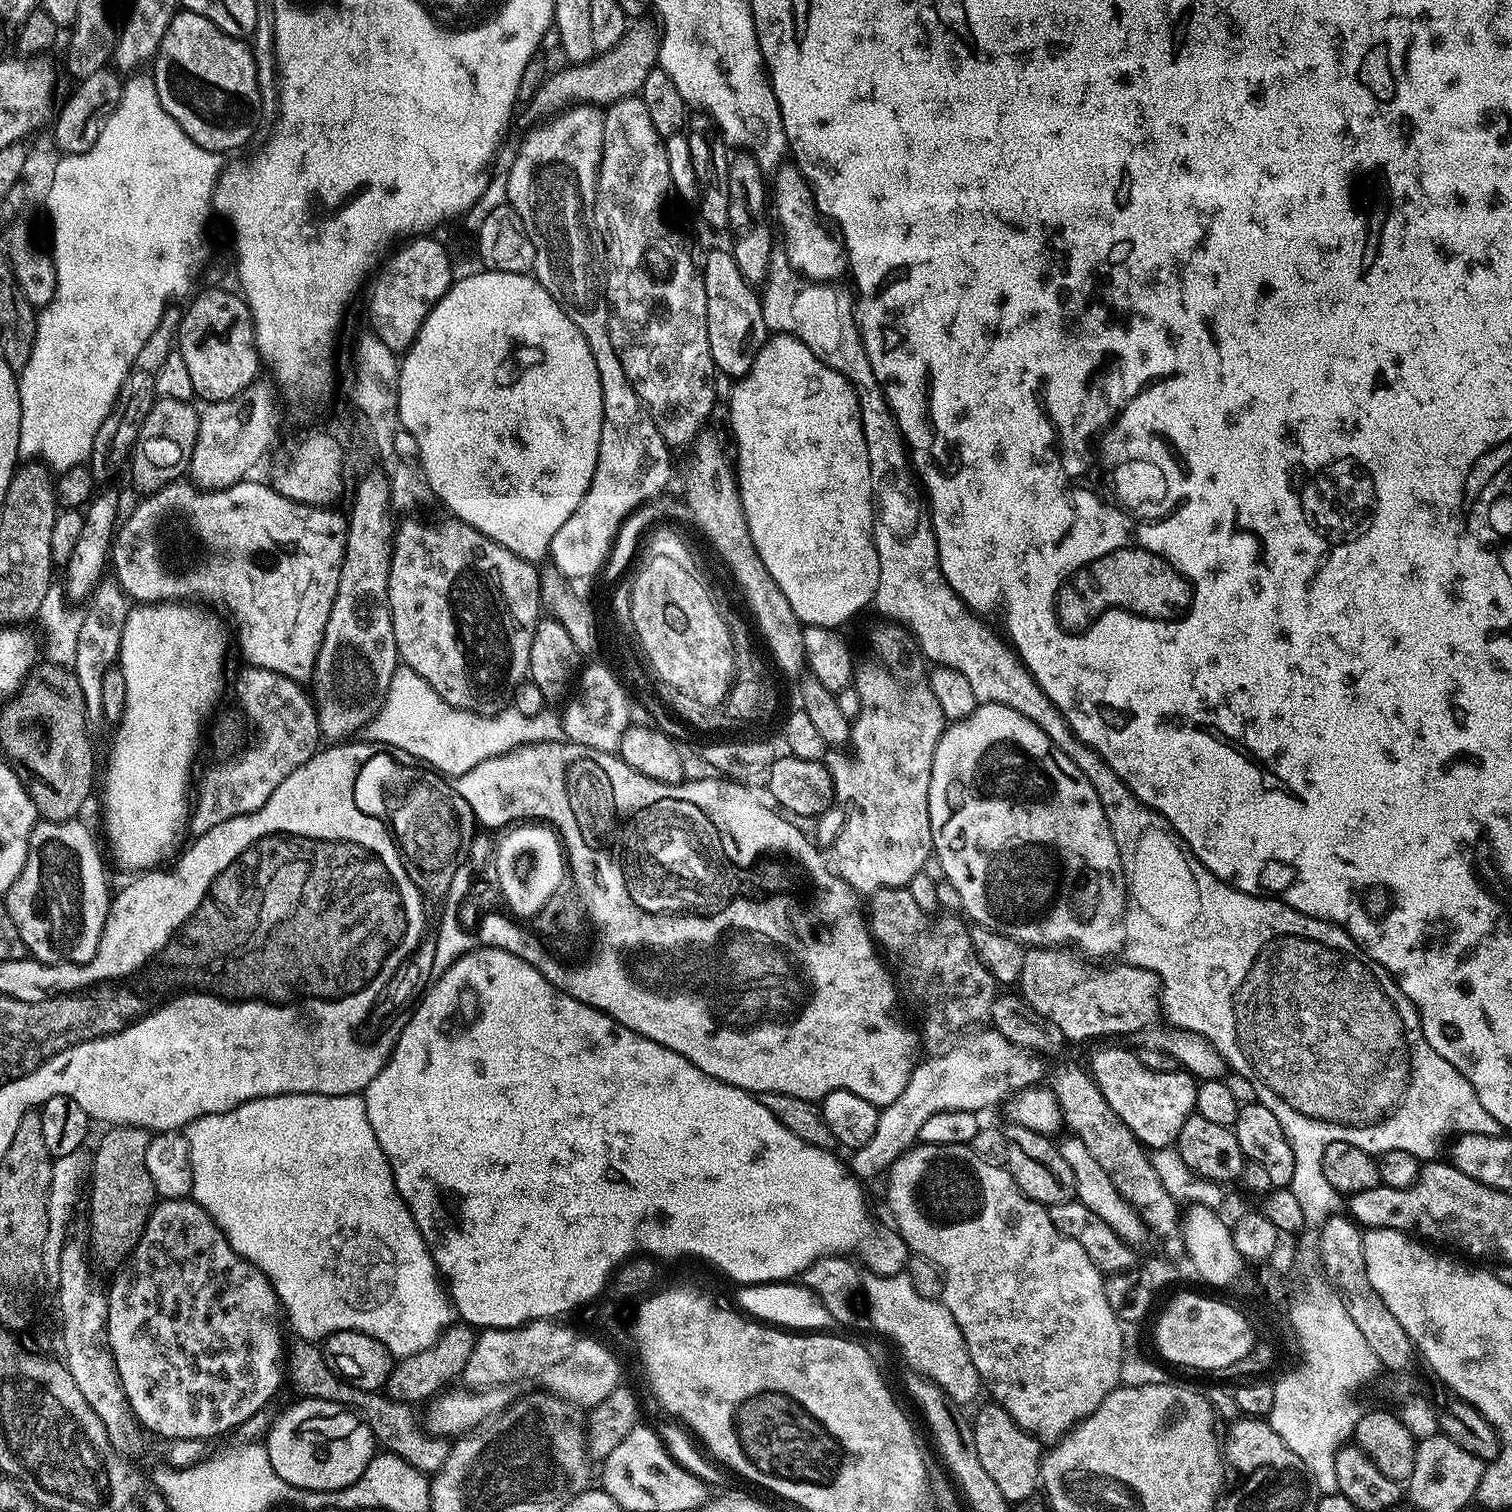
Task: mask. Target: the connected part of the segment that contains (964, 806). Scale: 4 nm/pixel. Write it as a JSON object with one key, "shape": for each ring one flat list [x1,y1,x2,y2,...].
{"shape":[[980,704,974,714,965,720,952,722,945,727,940,736,938,746,934,750,934,766,930,774,930,790,928,791,928,809,930,810,930,834,934,860,940,863,946,879,952,883,964,912,973,921,973,925,988,928,991,932,1005,936,1014,943,1028,948,1063,949,1064,944,1073,944,1081,948,1088,956,1108,956,1111,952,1119,953,1124,942,1121,924,1121,909,1116,909,1116,900,1123,901,1126,896,1124,867,1118,854,1118,846,1114,842,1114,834,1106,822,1106,814,1102,810,1102,802,1098,802,1098,794,1094,794,1094,786,1074,766,1074,762,1042,731,1030,718,1018,714,1010,706,1001,704]]}

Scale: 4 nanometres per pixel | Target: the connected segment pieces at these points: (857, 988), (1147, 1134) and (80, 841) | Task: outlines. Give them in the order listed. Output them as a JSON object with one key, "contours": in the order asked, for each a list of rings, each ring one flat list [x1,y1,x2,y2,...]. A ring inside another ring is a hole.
{"contours":[[[779,894,772,896,770,902,764,902,764,912,776,912,776,920,760,920,760,908,748,908,748,904,740,900,736,900,734,906,730,906,730,910,724,915,711,919,683,914,645,915,644,911,632,908,632,904,628,904,628,912,596,912,594,922,598,922,601,927,600,952,594,954,594,963,587,970,566,973,554,966,554,959,548,958,539,965,540,973,567,996,573,996,578,1002,605,1012,611,1020,616,1020,622,1026,682,1054,708,1076,738,1086,747,1092,753,1094,777,1092,782,1095,793,1095,794,1098,820,1102,832,1092,846,1090,850,1094,858,1094,858,1098,866,1098,866,1102,877,1106,894,1102,894,1098,898,1098,902,1090,906,1089,907,1080,912,1074,914,1067,912,1055,916,1052,916,1040,898,1021,892,1020,892,1003,897,1003,898,993,892,978,886,975,885,961,872,939,865,917,862,912,860,916,855,902,848,900,829,928,824,924,816,924,811,928,808,924,800,924,799,918,792,916,792,904,783,898,784,896],[736,916,744,916,744,920,740,920,744,928,748,928,748,924,756,928,756,920,760,920,764,928,772,924,772,932,764,932,764,940,756,940,760,932,744,932,744,936,752,936,752,940,744,940,744,944,752,944,752,948,744,948,744,952,732,952,732,948,724,948,724,944,728,944,728,936,720,936,720,928,724,928,724,924,736,924]],[[1100,1048,1092,1056,1090,1075,1095,1080,1098,1090,1102,1090,1102,1098,1110,1102,1110,1110,1126,1122,1126,1126,1134,1133,1136,1139,1145,1149,1170,1148,1177,1143,1179,1131,1185,1125,1188,1116,1191,1116,1196,1107,1197,1081,1192,1073,1183,1070,1174,1072,1155,1072,1142,1066,1139,1055,1135,1051,1127,1052,1124,1048]],[[79,819,66,822,40,820,32,829,32,841,28,845,28,857,22,874,13,882,8,895,2,900,18,926,22,942,42,964,89,964,98,950,108,917,110,892,108,894,104,864,100,861,91,830,80,823]]]}

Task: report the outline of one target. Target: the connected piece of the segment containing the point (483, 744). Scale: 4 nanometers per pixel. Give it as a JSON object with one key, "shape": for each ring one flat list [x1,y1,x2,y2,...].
{"shape":[[401,667,394,674,392,688,388,691,387,700,384,703,384,711,376,715,374,729,376,728,375,743,387,745,389,749,405,752,406,755,416,756,420,760,429,760,431,767,436,769,440,764,468,764,468,756,485,756,488,760,495,759,492,753,494,742,504,742,508,738,524,736,533,738,532,724,524,724,524,716,515,710,499,712,494,718,481,718,476,712,461,712,454,706,445,702,431,686,427,684,414,670]]}

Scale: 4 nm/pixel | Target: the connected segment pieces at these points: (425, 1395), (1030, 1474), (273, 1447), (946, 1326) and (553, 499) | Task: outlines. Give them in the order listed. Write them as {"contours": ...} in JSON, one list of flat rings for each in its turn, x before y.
{"contours":[[[454,1322,434,1342,432,1348,422,1350,413,1356,397,1359,392,1365,392,1373,388,1375,386,1394,391,1400,413,1406,423,1405,431,1401,452,1379,463,1373,466,1362,470,1362,470,1354,474,1354,474,1346,478,1332,471,1324]],[[987,1402,976,1412,976,1417,971,1417,970,1423,974,1434,974,1446,978,1446,978,1462,994,1478,994,1483,998,1485,998,1490,1009,1502,1024,1500,1027,1496,1032,1496,1038,1492,1040,1484,1040,1462,1042,1459,1041,1441,1028,1432,1023,1432,1010,1418,1001,1404]],[[302,1398,299,1400,300,1402,298,1404,292,1405,286,1412,282,1413,280,1421,277,1419,268,1431,266,1447,268,1450,268,1457,270,1458,270,1466,274,1466,274,1474,278,1474,278,1478,282,1478,290,1486,294,1486,304,1492,340,1492,346,1486,353,1484,356,1479,364,1473,366,1466,372,1460,374,1455,372,1431,368,1429,367,1424,365,1424,355,1412,345,1408,343,1404,335,1404,329,1400,314,1400,311,1398]],[[906,1272,898,1275,865,1273,861,1289,866,1314,873,1326,899,1344,913,1371,939,1385,958,1406,970,1403,981,1392,982,1381,970,1362,965,1339,943,1301,923,1298,914,1290]],[[480,270,477,276,457,279,447,294,437,302,420,327,416,340,403,353,399,367,400,427,414,434,415,441,418,442,418,464,429,480,435,499,441,500,452,511,449,513,455,519,477,528,481,534,489,536,496,544,518,554,523,560,540,562,543,556,545,559,549,555,554,534,558,534,562,522,566,522,566,518,570,518,570,514,578,510,586,490,592,484,598,462,598,446,604,421,602,382,598,378,598,366,594,366,594,354,590,354,590,346,582,330,578,330,578,326,570,322,566,310,562,310,560,303,540,285,535,275]]]}

